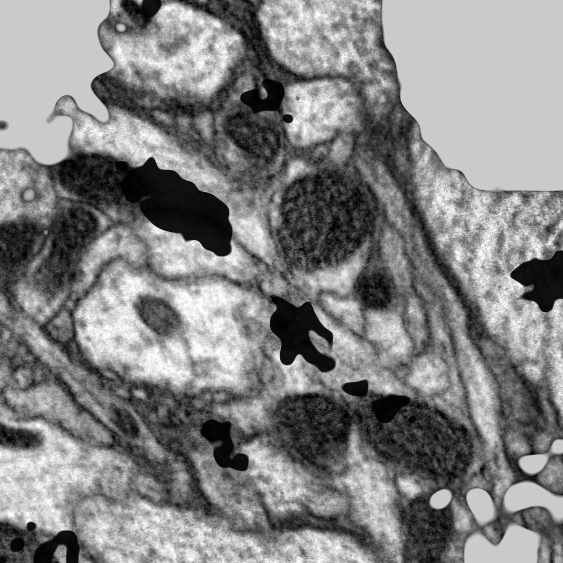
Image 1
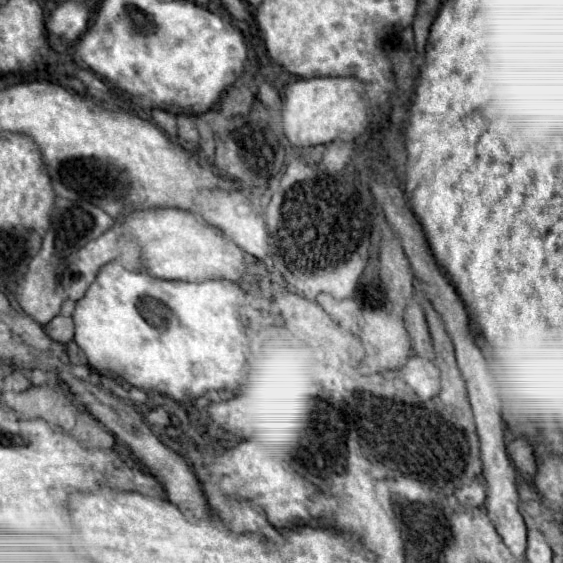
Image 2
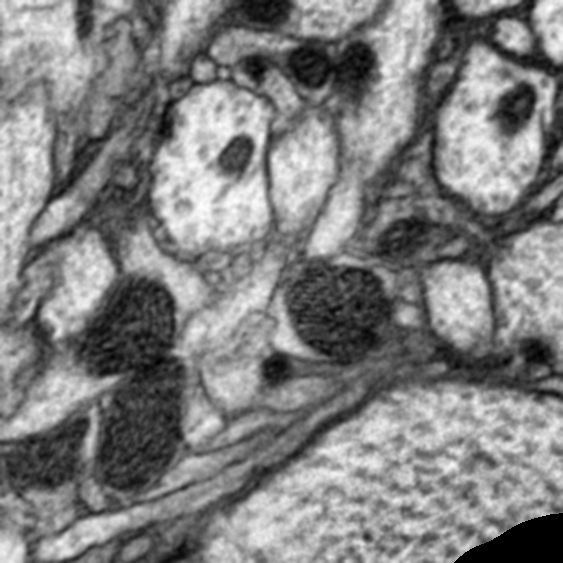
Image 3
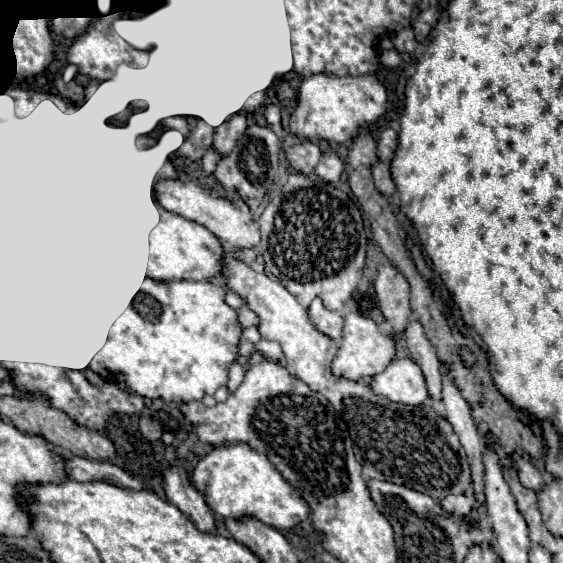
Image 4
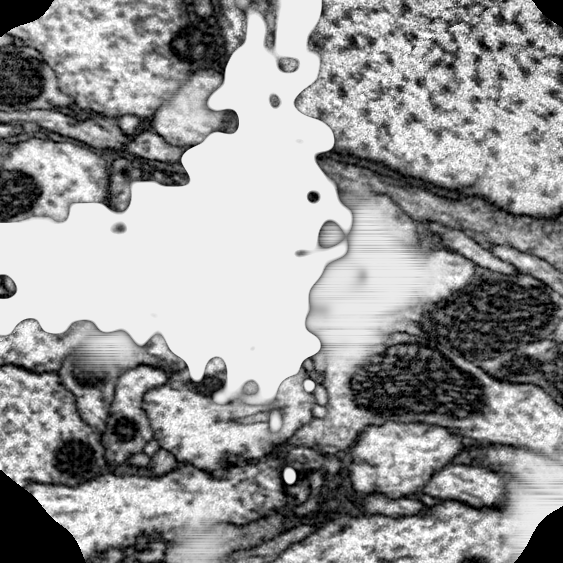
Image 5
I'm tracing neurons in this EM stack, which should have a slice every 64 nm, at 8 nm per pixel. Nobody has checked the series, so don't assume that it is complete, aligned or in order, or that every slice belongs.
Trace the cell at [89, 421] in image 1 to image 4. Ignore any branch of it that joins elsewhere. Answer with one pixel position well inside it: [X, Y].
[31, 415]

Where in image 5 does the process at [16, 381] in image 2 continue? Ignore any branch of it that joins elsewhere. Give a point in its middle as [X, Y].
[153, 552]

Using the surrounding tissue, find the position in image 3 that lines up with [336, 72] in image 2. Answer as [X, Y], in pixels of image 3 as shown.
[497, 306]

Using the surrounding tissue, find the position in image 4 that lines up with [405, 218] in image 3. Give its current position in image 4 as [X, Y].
[236, 150]

